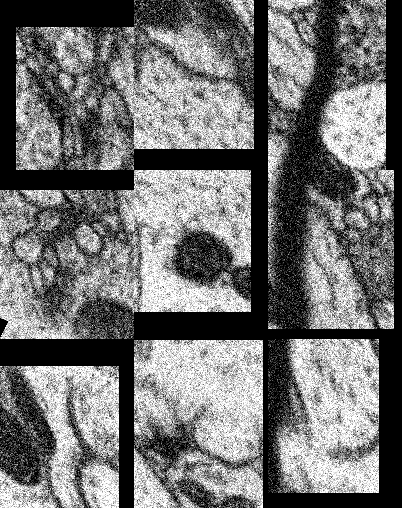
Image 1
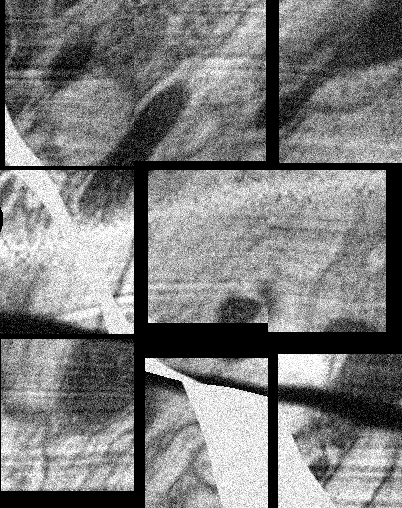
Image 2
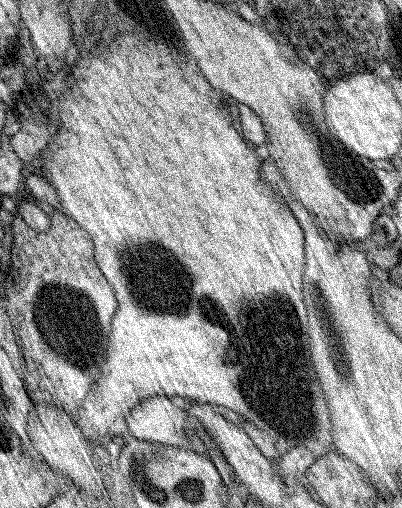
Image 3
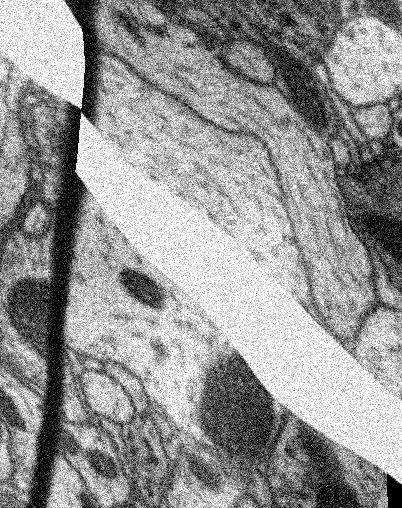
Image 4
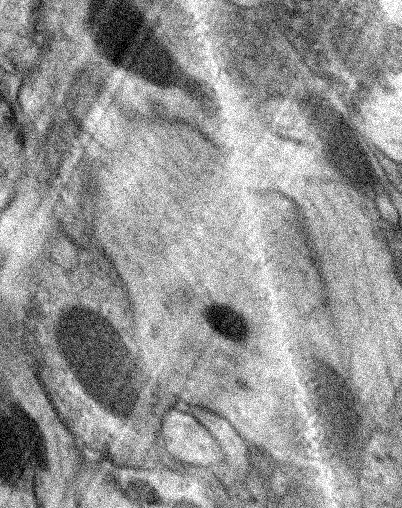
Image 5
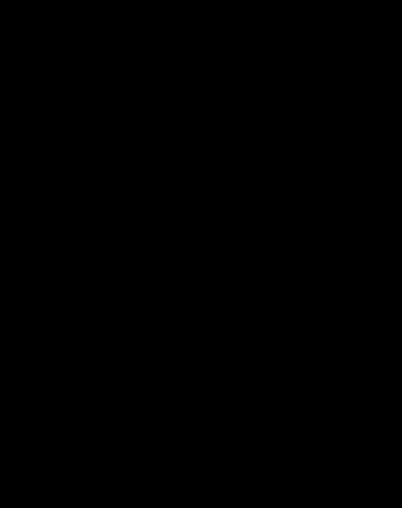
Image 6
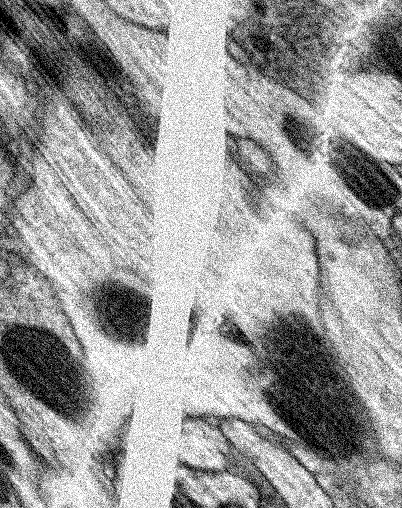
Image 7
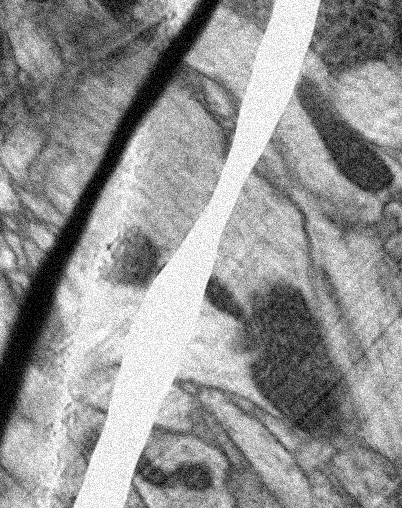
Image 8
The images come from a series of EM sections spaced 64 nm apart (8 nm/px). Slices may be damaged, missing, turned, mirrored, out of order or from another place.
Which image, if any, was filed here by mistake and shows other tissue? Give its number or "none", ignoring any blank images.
none

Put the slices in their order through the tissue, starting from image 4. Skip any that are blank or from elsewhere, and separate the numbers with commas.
4, 5, 2, 1, 7, 8, 3

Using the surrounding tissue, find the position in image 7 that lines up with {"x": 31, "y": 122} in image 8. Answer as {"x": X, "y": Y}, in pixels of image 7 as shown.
{"x": 0, "y": 156}

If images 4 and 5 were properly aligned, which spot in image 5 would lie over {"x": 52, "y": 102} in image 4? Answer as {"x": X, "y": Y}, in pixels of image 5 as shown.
{"x": 87, "y": 133}

